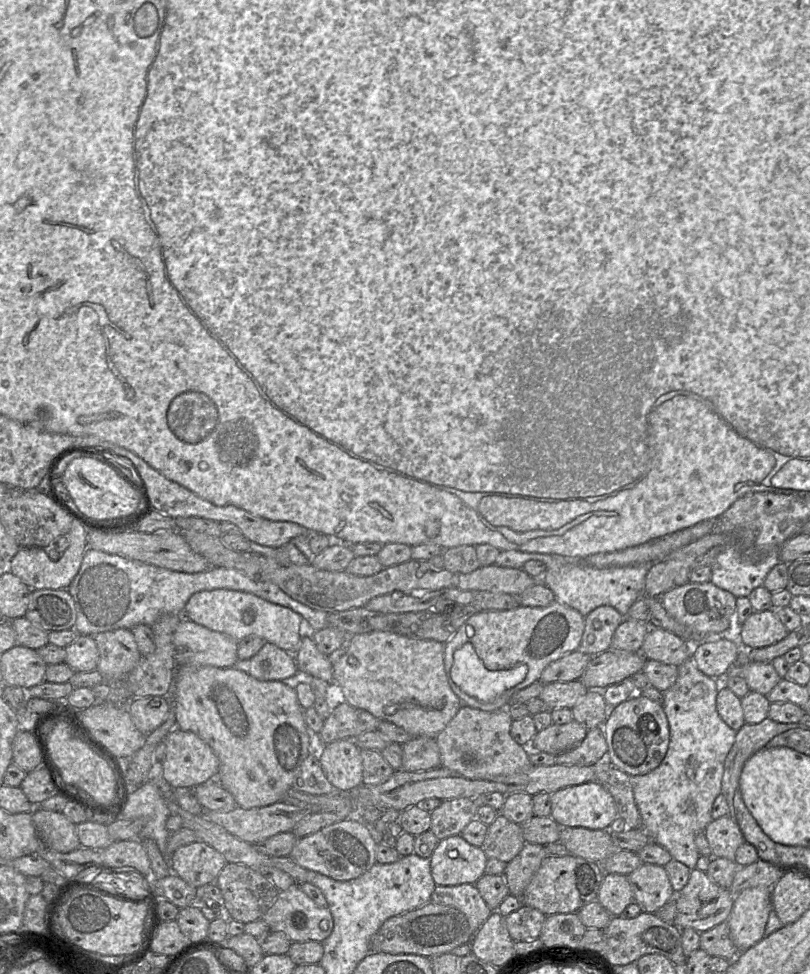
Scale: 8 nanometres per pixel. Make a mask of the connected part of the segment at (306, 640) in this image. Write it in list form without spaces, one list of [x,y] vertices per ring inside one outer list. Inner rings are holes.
[[[310,635],[301,637],[300,647],[294,654],[298,673],[294,677],[282,680],[295,688],[297,680],[302,676],[312,676],[327,684],[333,684],[333,664],[329,657],[321,653]]]

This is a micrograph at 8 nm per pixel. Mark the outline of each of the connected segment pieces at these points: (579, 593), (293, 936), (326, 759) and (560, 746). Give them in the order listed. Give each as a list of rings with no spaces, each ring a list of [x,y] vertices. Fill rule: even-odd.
[[[507,550],[500,552],[494,565],[522,569],[528,561],[542,562],[546,566],[544,575],[541,577],[542,583],[553,592],[556,601],[578,611],[583,617],[600,606],[611,606],[625,617],[630,607],[639,598],[646,596],[645,579],[652,564],[596,569],[587,565],[583,560],[558,555]]]
[[[294,884],[285,891],[280,891],[273,905],[262,918],[272,931],[285,933],[292,942],[322,942],[332,933],[334,922],[328,908],[317,905]]]
[[[351,739],[318,746],[321,768],[336,791],[348,791],[363,784],[361,749]]]
[[[575,720],[563,725],[551,724],[537,731],[529,749],[559,755],[577,747],[586,737],[588,729]]]

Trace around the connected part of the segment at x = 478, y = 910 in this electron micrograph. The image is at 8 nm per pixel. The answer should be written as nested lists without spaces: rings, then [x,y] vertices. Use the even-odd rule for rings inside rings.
[[[475,884],[436,885],[430,902],[451,906],[461,911],[474,934],[493,911],[483,900]]]

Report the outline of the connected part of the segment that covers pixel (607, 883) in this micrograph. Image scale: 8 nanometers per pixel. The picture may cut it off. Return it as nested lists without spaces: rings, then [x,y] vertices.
[[[617,873],[605,874],[597,901],[612,916],[620,916],[630,903],[635,902],[627,876]]]

